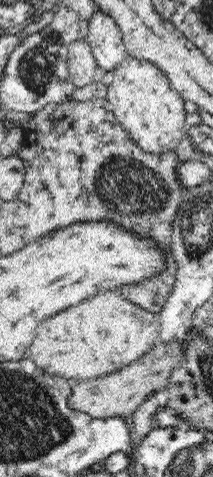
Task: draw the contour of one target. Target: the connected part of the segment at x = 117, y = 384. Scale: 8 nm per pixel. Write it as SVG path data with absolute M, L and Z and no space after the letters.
M181 340L170 343L167 346L157 344L150 353L145 355L143 361L133 362L115 373L95 378L95 380L83 380L71 388L67 397L67 406L71 410L88 414L91 418L107 420L107 418L122 418L128 420L144 401L145 395L151 391L157 392L160 388L168 386L171 372L175 366L183 360Z

